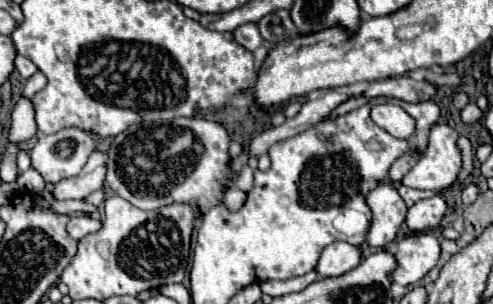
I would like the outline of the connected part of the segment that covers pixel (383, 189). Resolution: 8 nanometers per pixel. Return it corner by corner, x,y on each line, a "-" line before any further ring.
380,183
366,199
372,209
372,225
368,229
368,245
386,247
394,241
400,225
404,223
406,203
392,183

